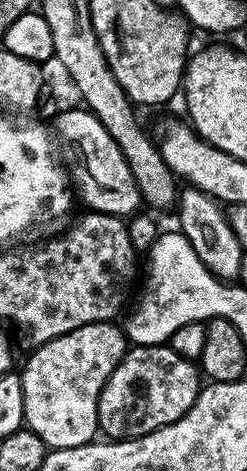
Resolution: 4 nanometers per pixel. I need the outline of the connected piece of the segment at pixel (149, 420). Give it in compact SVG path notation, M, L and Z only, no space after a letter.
M159 345L157 347L131 346L126 356L116 365L112 377L104 385L104 389L98 398L98 429L107 440L135 439L141 435L152 433L164 425L174 423L192 405L198 402L200 390L200 371L190 359L185 359L178 351L173 351L170 345Z

